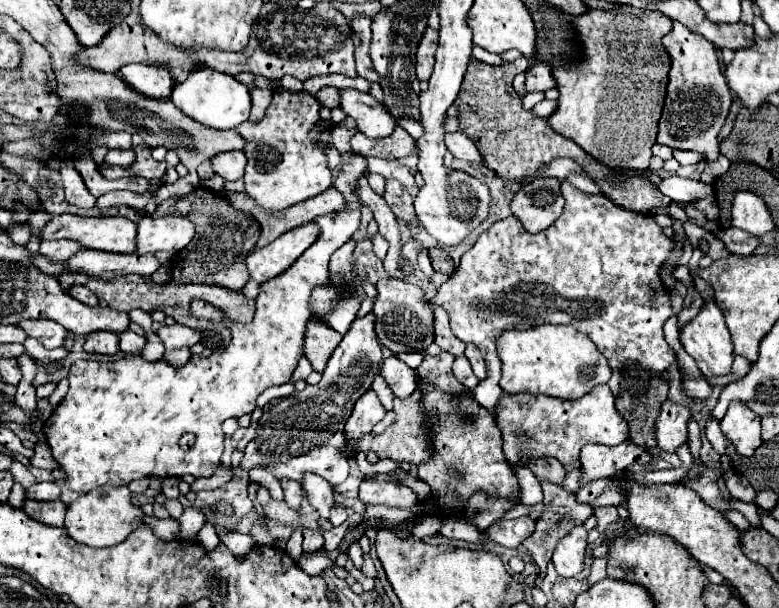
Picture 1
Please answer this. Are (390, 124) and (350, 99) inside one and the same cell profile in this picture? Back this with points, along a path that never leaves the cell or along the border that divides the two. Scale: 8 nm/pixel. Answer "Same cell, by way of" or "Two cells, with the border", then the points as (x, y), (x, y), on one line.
Same cell, by way of (356, 110)

